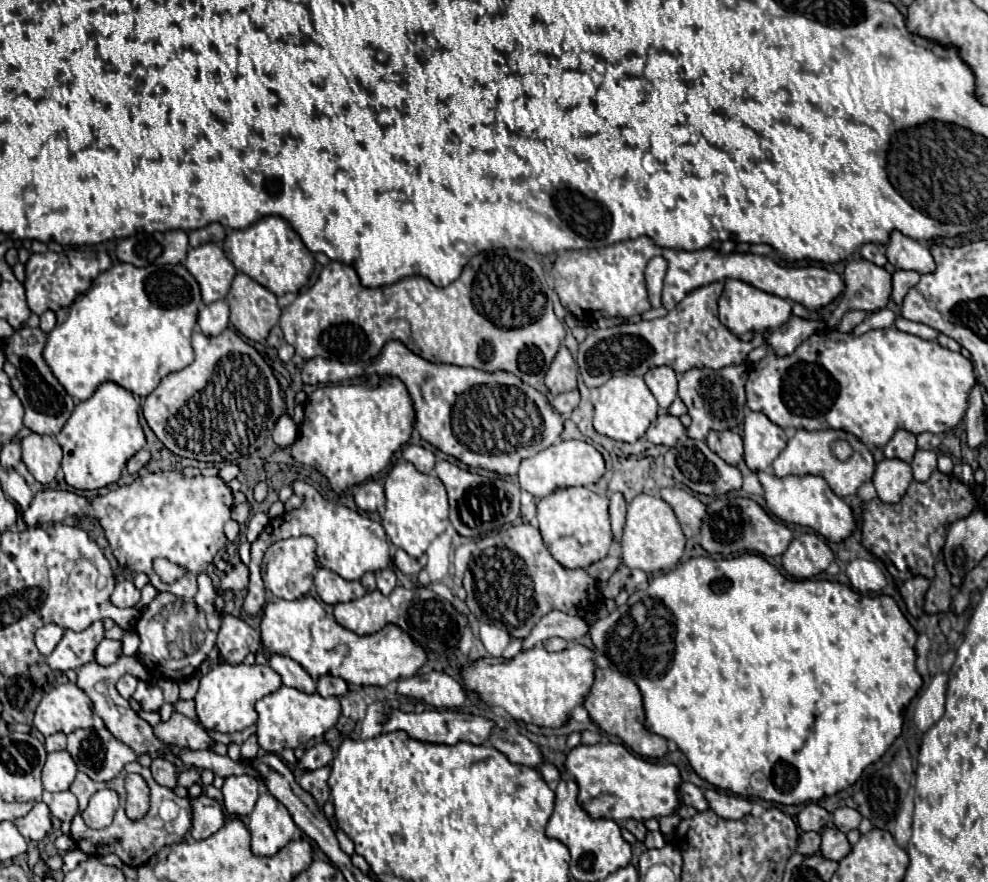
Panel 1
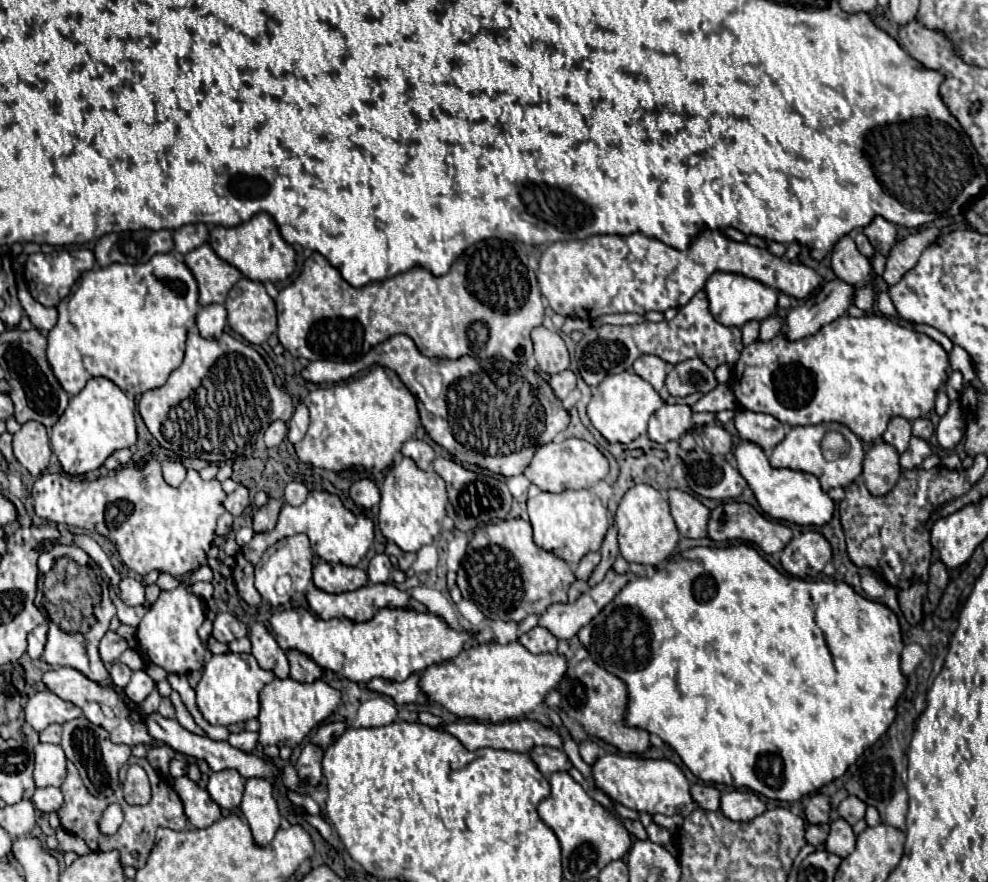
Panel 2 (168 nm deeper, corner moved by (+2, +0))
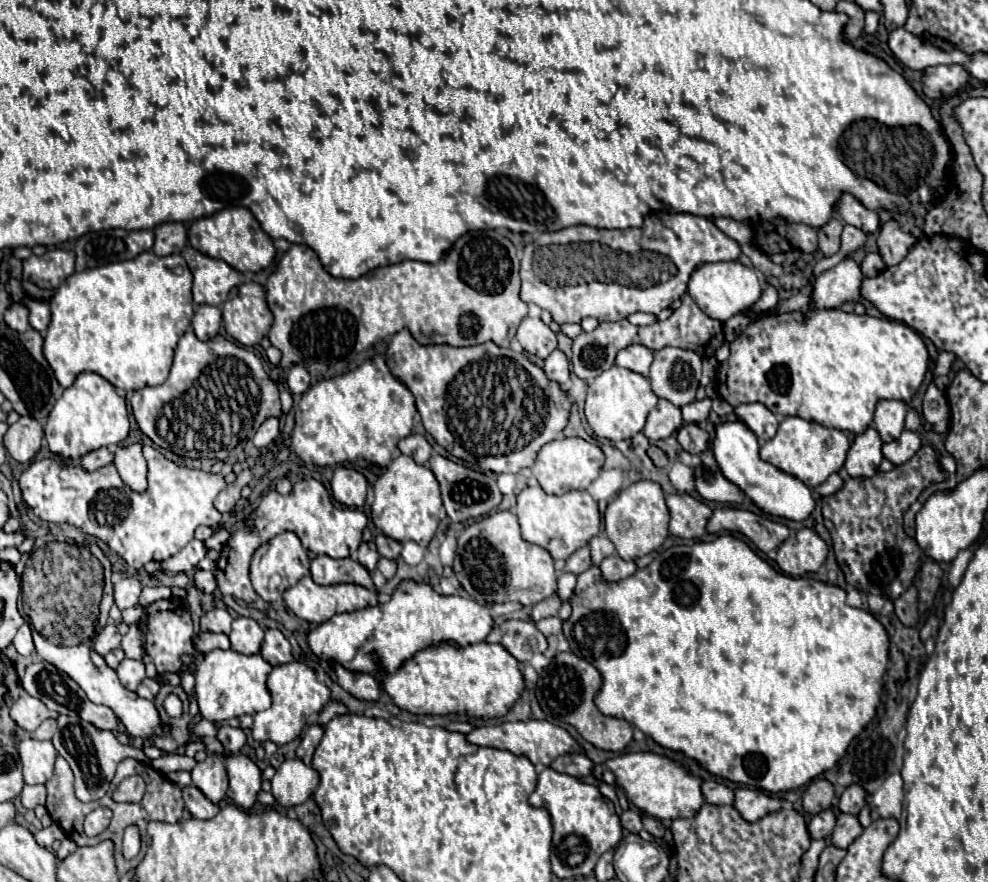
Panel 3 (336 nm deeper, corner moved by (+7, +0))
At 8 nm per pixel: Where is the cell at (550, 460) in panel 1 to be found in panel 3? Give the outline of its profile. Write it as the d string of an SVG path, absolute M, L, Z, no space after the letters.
M562 437L544 445L532 465L532 475L540 487L550 495L562 495L572 489L586 489L598 475L604 465L604 453L598 445L588 443L578 437Z

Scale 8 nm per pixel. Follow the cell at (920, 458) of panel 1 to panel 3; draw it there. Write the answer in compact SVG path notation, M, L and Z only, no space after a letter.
M904 429L902 435L890 443L882 445L882 455L894 465L902 465L920 449L920 437L914 431Z

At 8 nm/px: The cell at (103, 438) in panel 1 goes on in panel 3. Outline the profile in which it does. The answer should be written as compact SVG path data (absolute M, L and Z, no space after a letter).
M80 373L76 381L64 389L48 415L44 435L52 453L66 459L80 459L84 453L108 445L120 445L130 431L126 401L98 373Z

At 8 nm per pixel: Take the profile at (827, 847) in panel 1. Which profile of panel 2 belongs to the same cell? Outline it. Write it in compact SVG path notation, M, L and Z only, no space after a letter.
M837 819L831 823L831 831L825 841L825 849L839 857L847 857L855 849L855 839L857 837L855 837L851 825L847 821Z

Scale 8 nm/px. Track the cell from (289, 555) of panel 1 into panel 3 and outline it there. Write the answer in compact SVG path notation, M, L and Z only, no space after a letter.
M290 531L280 533L254 553L250 565L252 587L264 601L270 601L272 595L268 589L268 581L272 575L280 575L278 591L282 593L284 589L296 585L300 577L308 575L308 567L310 557L300 539Z

